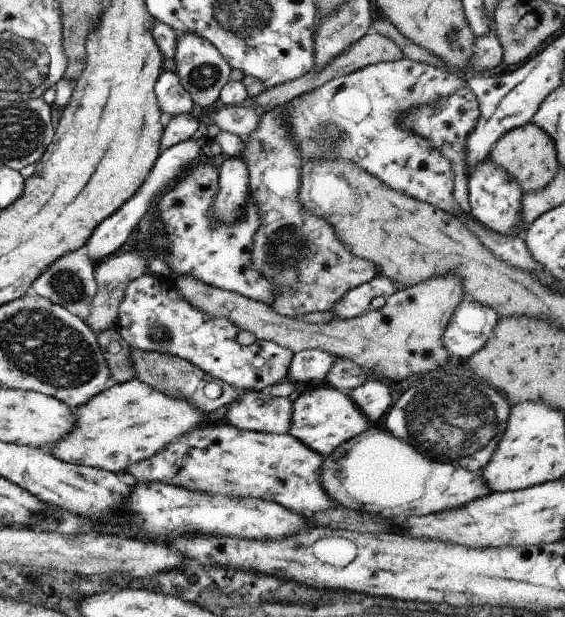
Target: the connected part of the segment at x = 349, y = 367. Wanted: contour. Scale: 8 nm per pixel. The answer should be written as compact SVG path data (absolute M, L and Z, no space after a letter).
M336 358L325 375L325 380L330 386L345 394L360 387L367 378L365 371L348 358Z

